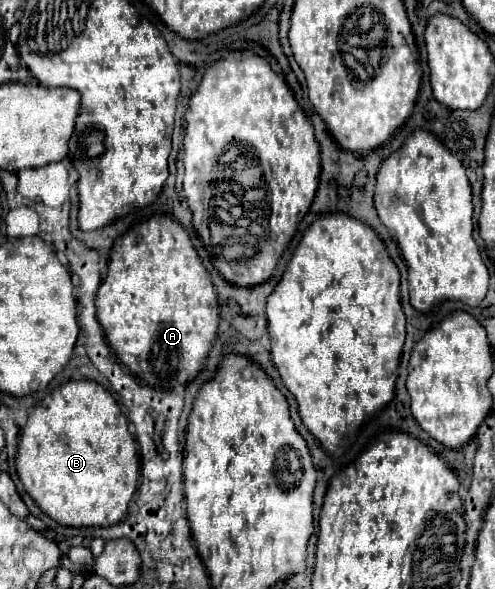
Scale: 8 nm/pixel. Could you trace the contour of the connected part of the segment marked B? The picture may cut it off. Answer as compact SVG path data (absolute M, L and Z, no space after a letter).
M66 381L28 415L18 435L16 471L36 501L60 525L108 527L122 521L138 485L138 451L116 399L96 381Z

